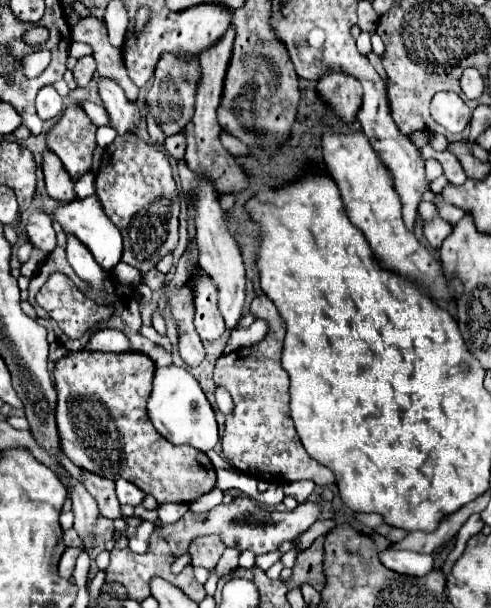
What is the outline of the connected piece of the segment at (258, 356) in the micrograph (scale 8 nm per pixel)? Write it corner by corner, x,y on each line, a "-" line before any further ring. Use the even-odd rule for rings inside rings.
267,296
253,298
249,310
255,318
263,318
265,322
269,322
269,334
253,346
241,348
235,354
221,356
213,372
215,384
229,390
235,402
235,412
227,418
225,434
221,440
223,458
231,462
239,472
271,484
283,486
287,482
313,480
317,486
329,486
335,482
335,476
305,452
291,420
287,392
289,376
281,368
285,326
279,318
279,312

